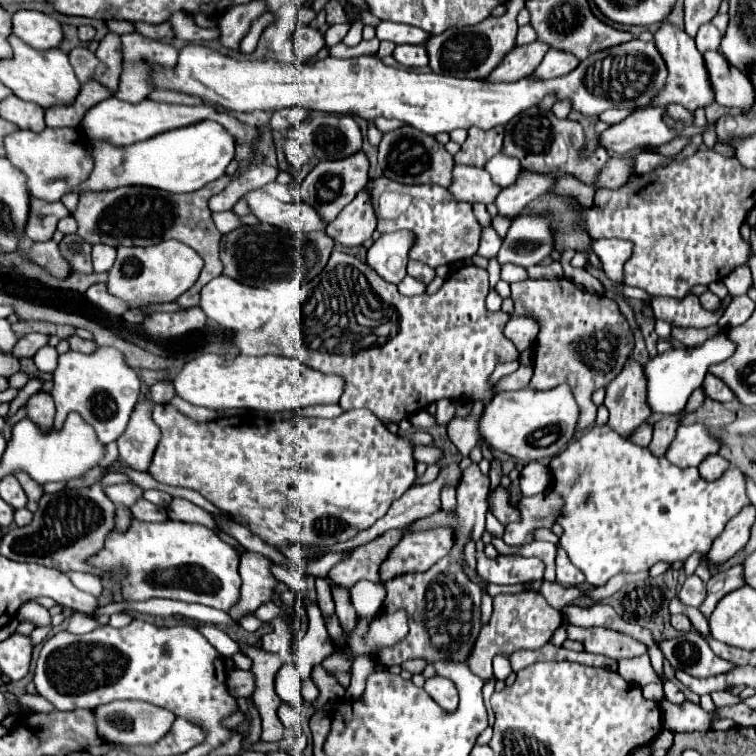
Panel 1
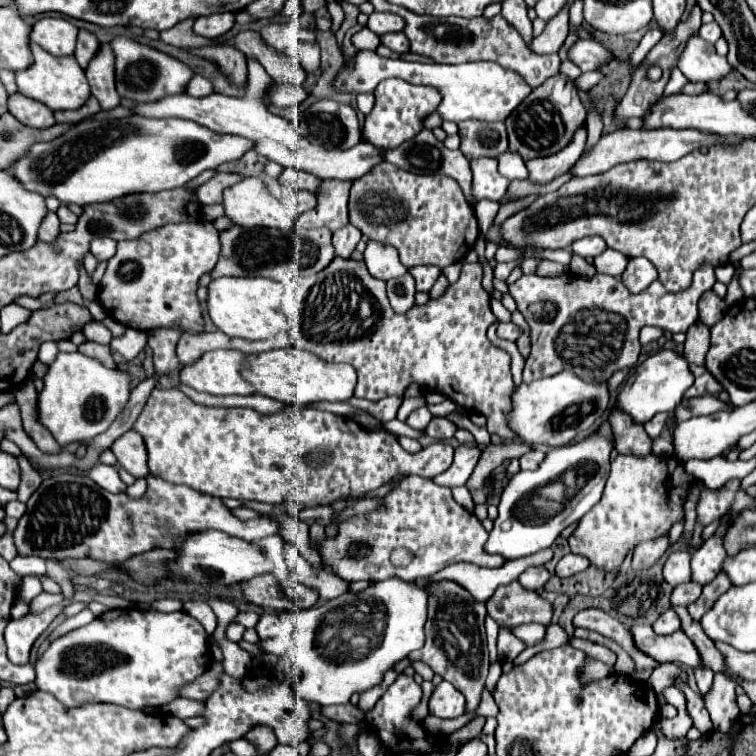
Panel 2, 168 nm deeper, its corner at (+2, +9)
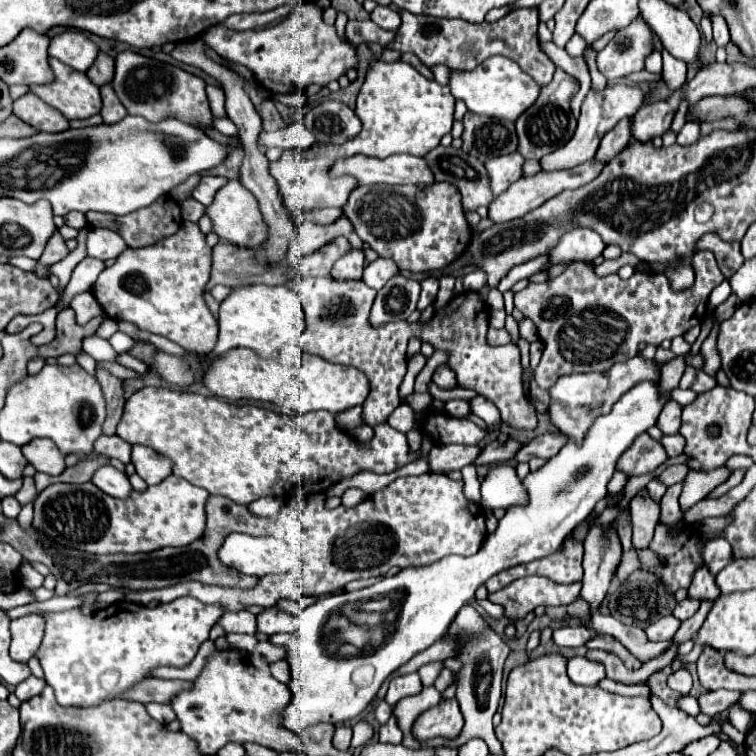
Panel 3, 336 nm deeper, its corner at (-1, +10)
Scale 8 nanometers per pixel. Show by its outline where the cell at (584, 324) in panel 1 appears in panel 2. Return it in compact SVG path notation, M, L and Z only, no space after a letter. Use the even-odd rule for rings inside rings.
M701 266L691 286L675 294L667 292L659 280L647 290L631 294L621 280L607 274L597 274L591 280L571 272L561 276L521 276L517 282L509 284L509 292L531 328L531 354L523 368L523 380L531 382L561 370L571 370L585 382L605 382L613 372L637 364L641 348L639 330L645 324L661 326L669 332L687 332L687 328L699 320L697 300L713 284L713 266ZM539 302L543 302L543 308L535 310Z

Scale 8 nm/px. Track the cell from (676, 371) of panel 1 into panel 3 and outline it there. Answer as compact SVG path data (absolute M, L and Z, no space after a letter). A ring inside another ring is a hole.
M640 381L640 385L634 385L628 393L624 393L608 415L596 417L594 425L580 443L570 439L556 457L548 459L544 467L528 473L524 487L530 493L530 505L524 509L508 509L500 519L498 529L492 535L486 535L476 555L448 555L428 567L402 569L398 575L386 577L372 587L352 593L324 595L324 599L318 599L314 605L304 609L298 615L300 627L292 633L292 639L286 647L292 669L292 681L288 685L292 699L280 715L282 727L302 733L318 723L336 725L354 719L372 703L390 673L444 637L456 613L474 599L476 589L484 585L486 579L504 569L554 553L562 545L564 537L572 533L578 523L586 521L594 505L606 495L606 485L614 475L618 457L634 443L640 433L656 425L656 419L668 399L670 393L660 395L660 387L648 381ZM390 593L400 593L402 605L396 619L396 629L388 641L368 655L332 657L324 647L324 625L328 623L328 617L332 617L332 613L342 609L346 603L382 599Z

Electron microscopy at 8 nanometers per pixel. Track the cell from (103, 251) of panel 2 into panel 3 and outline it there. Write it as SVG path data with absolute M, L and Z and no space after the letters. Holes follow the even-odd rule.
M92 227L88 229L88 235L86 235L86 247L90 257L106 261L106 259L116 259L128 245L116 231Z

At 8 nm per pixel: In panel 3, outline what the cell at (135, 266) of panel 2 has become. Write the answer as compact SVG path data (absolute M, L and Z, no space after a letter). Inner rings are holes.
M184 221L178 233L156 245L126 249L112 267L106 267L98 275L92 293L110 319L136 323L140 329L162 335L184 349L198 353L212 351L218 339L218 321L204 303L210 253L212 249L206 245L198 225Z

